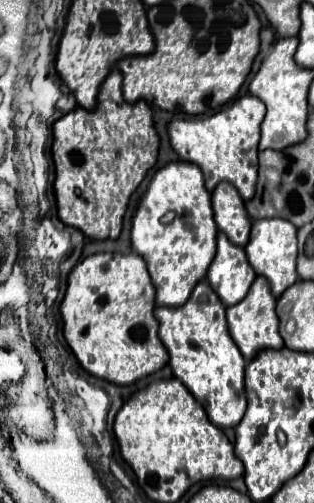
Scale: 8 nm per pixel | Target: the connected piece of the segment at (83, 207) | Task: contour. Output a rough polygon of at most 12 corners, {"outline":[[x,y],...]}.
{"outline":[[117,67],[93,111],[53,123],[59,219],[117,239],[157,161]]}

